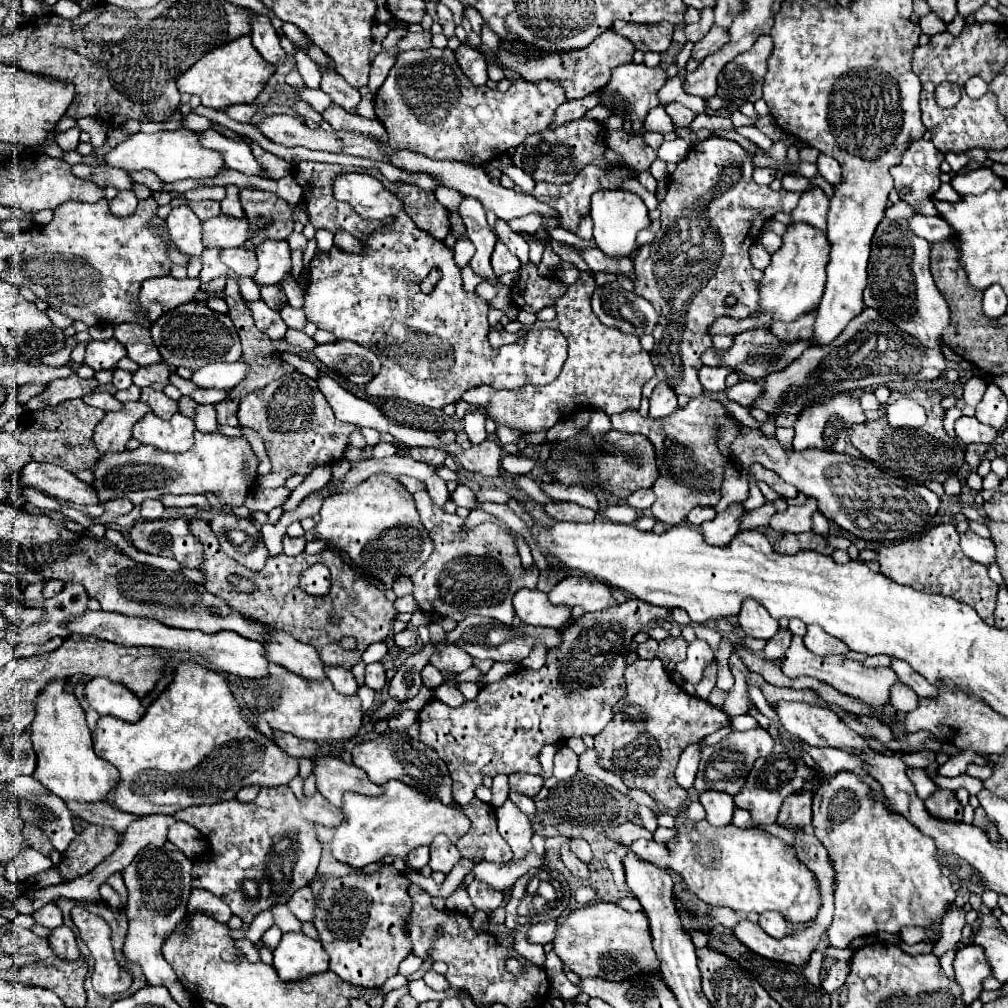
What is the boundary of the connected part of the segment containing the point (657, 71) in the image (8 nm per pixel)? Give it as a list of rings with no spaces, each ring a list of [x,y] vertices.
[[[629,63],[629,65],[621,65],[621,67],[615,67],[611,71],[611,79],[609,83],[599,91],[599,97],[601,97],[601,105],[605,105],[607,109],[611,109],[613,115],[625,119],[625,121],[643,121],[649,113],[649,109],[657,107],[659,101],[657,101],[657,91],[663,87],[663,83],[667,81],[665,77],[665,69],[661,67],[645,67],[643,63],[641,65],[635,65],[635,63]]]

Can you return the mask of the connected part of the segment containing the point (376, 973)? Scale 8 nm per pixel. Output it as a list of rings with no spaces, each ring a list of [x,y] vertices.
[[[383,865],[379,871],[371,873],[371,875],[347,875],[347,877],[313,877],[313,883],[309,883],[313,887],[313,893],[317,895],[317,919],[315,919],[315,927],[321,935],[321,943],[325,947],[325,951],[329,953],[331,957],[331,963],[329,963],[329,969],[333,973],[337,973],[341,979],[353,983],[353,985],[383,985],[389,977],[397,975],[397,969],[399,969],[399,963],[411,953],[411,943],[409,943],[409,937],[405,935],[405,915],[409,915],[409,907],[411,907],[411,899],[407,895],[407,885],[409,881],[407,879],[401,879],[401,875],[391,867],[391,865]]]

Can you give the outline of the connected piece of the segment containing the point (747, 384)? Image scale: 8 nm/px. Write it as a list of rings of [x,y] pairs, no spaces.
[[[743,379],[737,385],[725,389],[727,399],[729,401],[737,401],[743,407],[749,407],[749,403],[753,399],[757,399],[757,393],[761,393],[761,385],[757,381],[749,381],[749,379]]]

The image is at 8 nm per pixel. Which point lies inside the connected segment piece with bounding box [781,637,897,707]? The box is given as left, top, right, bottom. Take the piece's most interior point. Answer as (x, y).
(871, 685)

